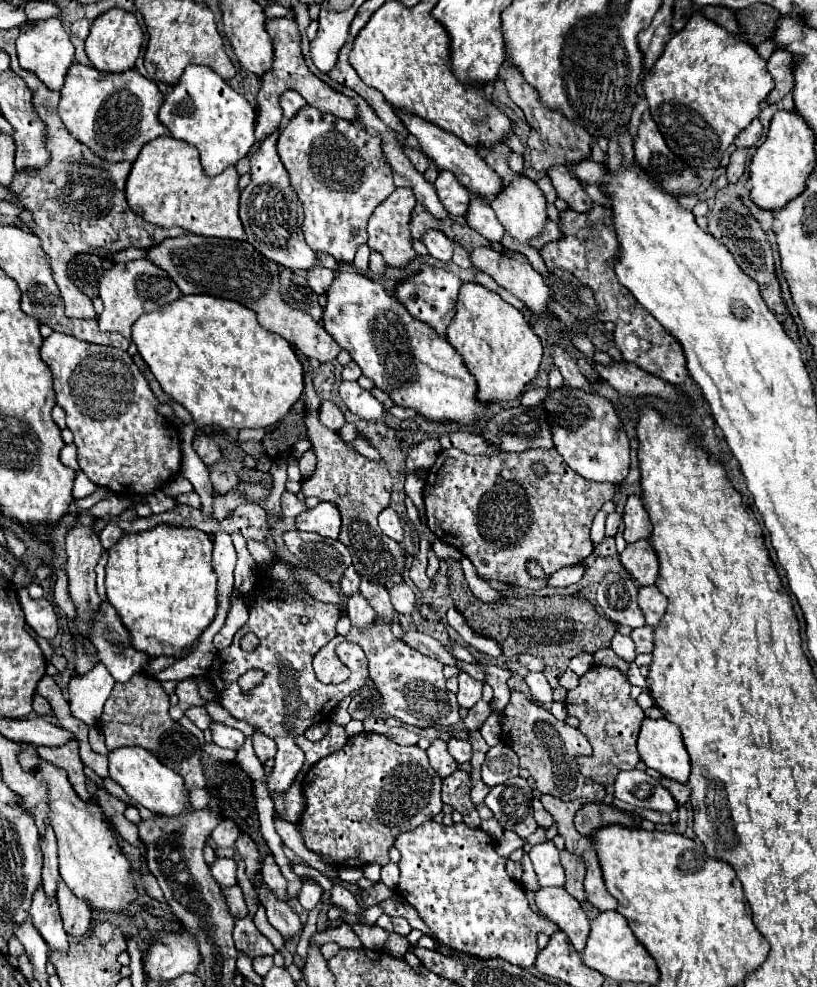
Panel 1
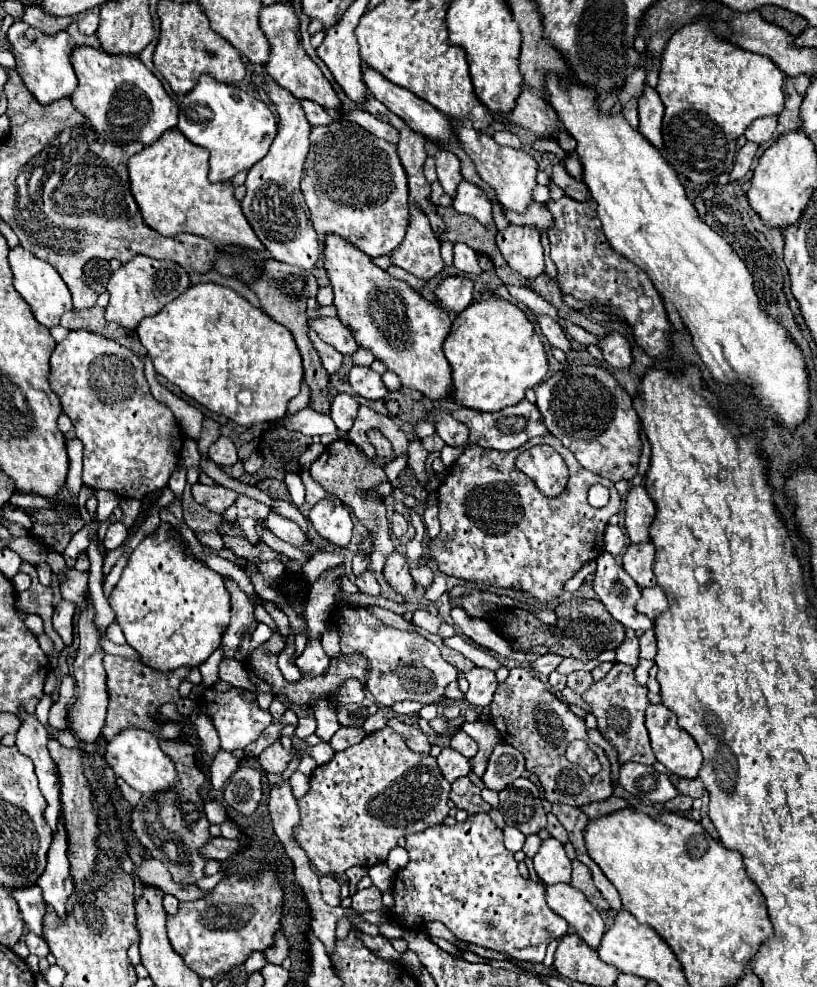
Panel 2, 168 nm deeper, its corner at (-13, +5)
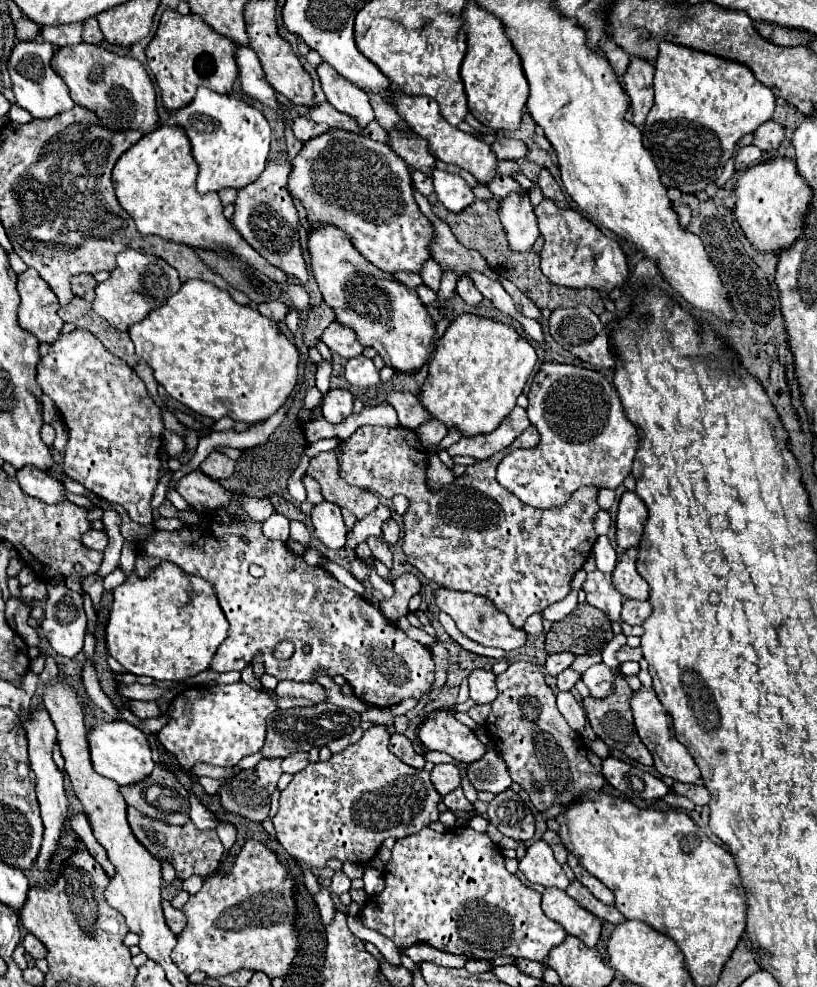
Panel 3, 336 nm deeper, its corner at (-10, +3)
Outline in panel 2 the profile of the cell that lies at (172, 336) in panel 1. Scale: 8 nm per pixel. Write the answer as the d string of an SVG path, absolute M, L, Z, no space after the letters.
M198 282L190 284L176 300L168 302L158 314L144 318L136 334L144 344L154 370L166 380L174 382L186 396L194 398L204 408L222 414L236 424L252 426L258 422L270 422L282 418L286 404L300 392L302 384L302 358L288 328L274 322L260 308L254 308L246 298L232 288Z

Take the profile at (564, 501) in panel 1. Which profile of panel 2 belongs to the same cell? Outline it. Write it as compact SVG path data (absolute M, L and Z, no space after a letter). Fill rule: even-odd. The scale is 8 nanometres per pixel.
M552 434L532 438L510 452L470 446L452 464L452 472L438 488L442 530L430 540L428 554L436 560L442 574L502 590L520 590L546 606L562 596L566 580L604 552L604 528L610 516L620 510L620 502L614 484L584 470ZM536 444L552 446L570 470L568 486L556 498L544 498L528 482L526 474L520 474L514 466L514 458ZM592 484L602 484L610 490L610 502L604 508L592 508L588 504L586 492Z

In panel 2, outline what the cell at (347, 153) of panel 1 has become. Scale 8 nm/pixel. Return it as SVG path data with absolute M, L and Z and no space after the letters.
M334 120L330 126L312 128L308 166L312 168L312 172L304 172L304 178L300 180L300 192L304 196L304 202L310 210L310 220L318 234L338 234L370 258L378 258L384 254L390 256L392 250L402 244L406 228L410 224L408 180L396 154L396 148L390 142L368 134L356 124Z

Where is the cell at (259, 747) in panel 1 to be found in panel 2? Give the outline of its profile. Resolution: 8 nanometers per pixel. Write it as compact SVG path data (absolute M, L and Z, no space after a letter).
M280 742L272 744L268 750L264 750L260 756L260 766L268 772L268 774L282 774L288 766L288 762L292 760L292 756L282 748Z

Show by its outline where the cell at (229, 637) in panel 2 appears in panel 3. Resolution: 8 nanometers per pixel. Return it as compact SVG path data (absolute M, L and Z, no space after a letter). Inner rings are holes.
M229 504L223 510L209 512L201 518L197 526L185 526L179 532L155 530L151 538L137 544L135 570L139 576L145 576L161 560L169 560L193 576L205 578L213 584L217 592L219 604L229 620L229 636L217 648L211 660L211 670L215 672L243 670L249 662L253 662L257 652L263 652L265 670L277 680L313 680L313 670L321 666L327 670L329 676L341 674L353 688L355 696L371 706L393 706L407 698L421 700L421 696L425 696L433 686L435 660L433 652L427 646L419 644L417 640L411 640L395 624L389 624L377 608L373 608L363 596L337 582L327 570L323 570L321 566L307 566L303 558L291 554L283 542L265 538L261 534L261 522L249 520L237 508L237 504ZM241 536L247 536L249 542L245 544ZM251 564L261 566L265 574L261 578L253 578L247 570ZM283 640L295 646L295 654L287 660L279 660L273 656L275 646ZM303 644L311 644L309 654L301 650Z

